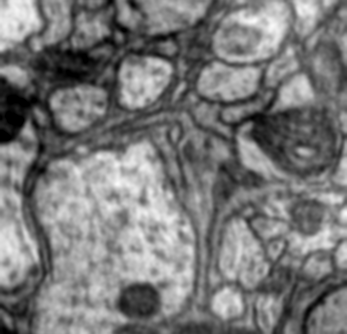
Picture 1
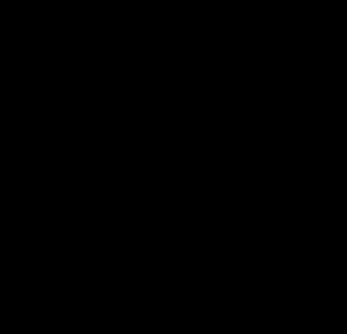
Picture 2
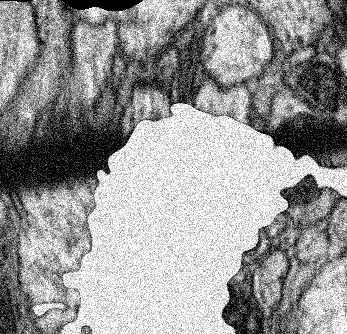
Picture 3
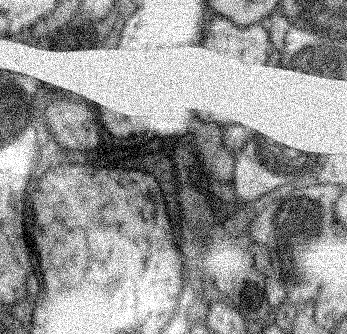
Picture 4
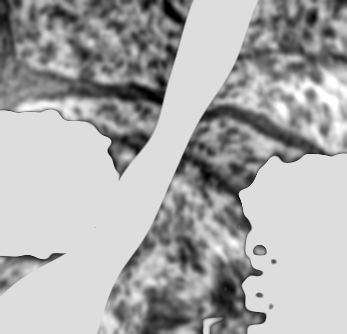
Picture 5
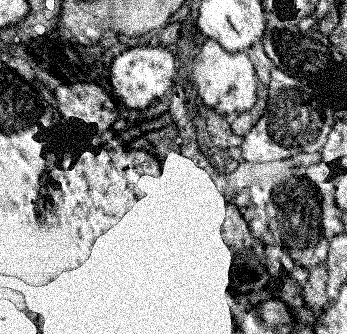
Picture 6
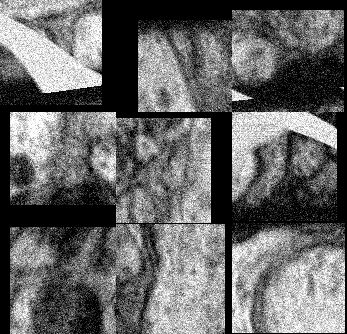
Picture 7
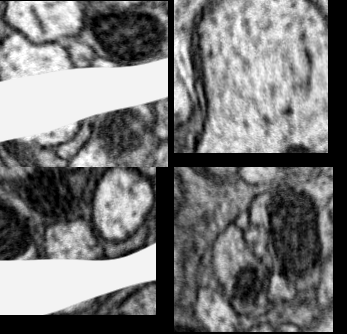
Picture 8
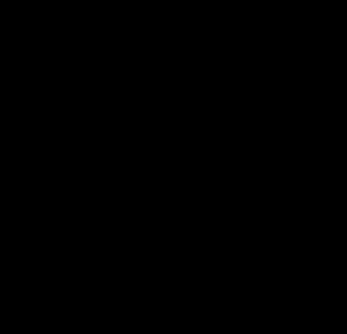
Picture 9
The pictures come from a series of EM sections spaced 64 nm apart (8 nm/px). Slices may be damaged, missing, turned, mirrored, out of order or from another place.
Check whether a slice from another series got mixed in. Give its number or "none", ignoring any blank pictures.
5

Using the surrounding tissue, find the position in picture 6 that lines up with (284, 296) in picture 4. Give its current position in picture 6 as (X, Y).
(290, 263)

